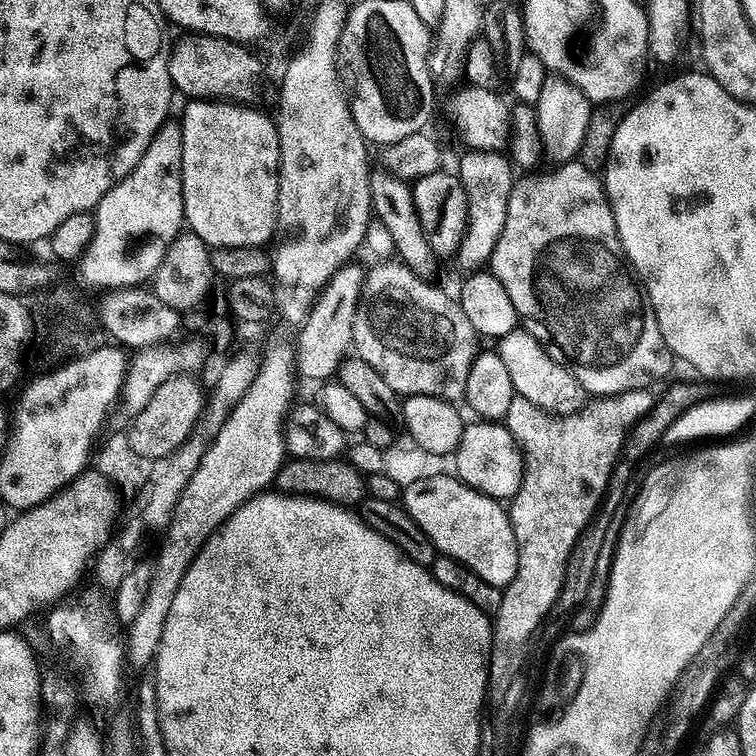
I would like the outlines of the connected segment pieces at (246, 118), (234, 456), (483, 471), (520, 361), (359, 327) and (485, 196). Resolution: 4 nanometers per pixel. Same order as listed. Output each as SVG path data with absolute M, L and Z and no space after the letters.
M189 99L184 117L178 120L182 130L182 202L185 225L212 248L267 245L276 234L278 214L278 178L280 145L276 121L259 112L259 107L221 100Z
M290 339L272 340L264 348L264 356L259 357L260 368L250 390L242 394L238 406L226 418L222 430L218 430L216 439L202 454L198 470L190 478L178 504L174 508L173 518L163 533L160 553L152 564L152 578L146 592L146 602L142 610L126 628L126 656L136 664L151 665L156 658L158 642L162 642L162 626L166 614L170 614L170 605L186 570L194 562L202 546L222 525L253 496L259 496L275 481L278 470L286 459L286 421L294 407L296 396L296 345Z
M500 422L465 423L462 442L454 453L454 467L461 482L501 502L511 501L524 477L524 456L510 430Z
M523 326L510 330L510 334L499 337L498 351L506 371L510 373L510 382L514 382L516 395L534 402L551 416L573 416L589 403L590 394L580 385L578 378L550 358L550 354L534 339Z
M380 262L364 279L364 292L354 318L352 342L355 355L362 357L401 398L426 394L434 398L460 402L464 400L466 378L478 351L478 337L470 318L462 314L459 299L447 296L425 277L414 274L402 262Z
M503 151L463 153L458 175L466 190L466 206L468 207L468 225L464 231L462 242L454 255L454 262L461 268L461 273L471 274L483 269L494 254L494 246L498 242L498 234L502 234L502 226L506 226L506 206L512 193L514 183L514 165Z

